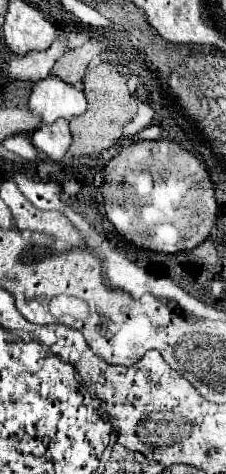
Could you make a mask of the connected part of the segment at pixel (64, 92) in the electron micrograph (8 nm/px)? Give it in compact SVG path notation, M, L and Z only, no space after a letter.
M45 77L33 87L29 97L29 109L43 119L45 125L57 119L73 119L85 113L85 95L81 89L61 81L59 77Z

